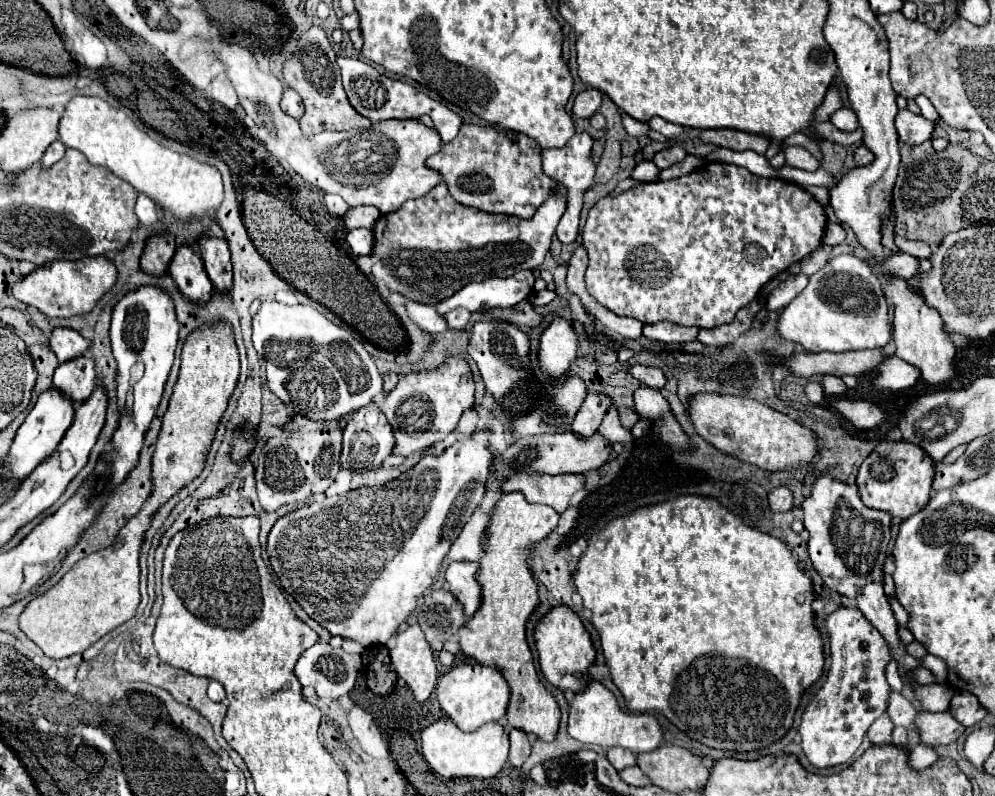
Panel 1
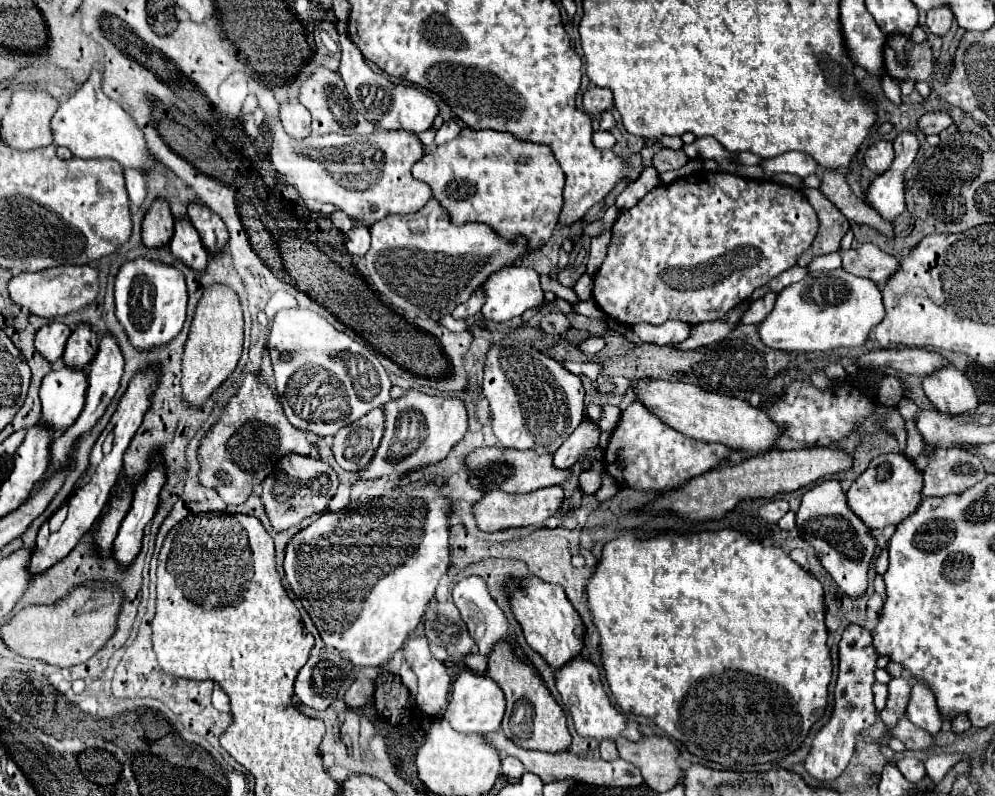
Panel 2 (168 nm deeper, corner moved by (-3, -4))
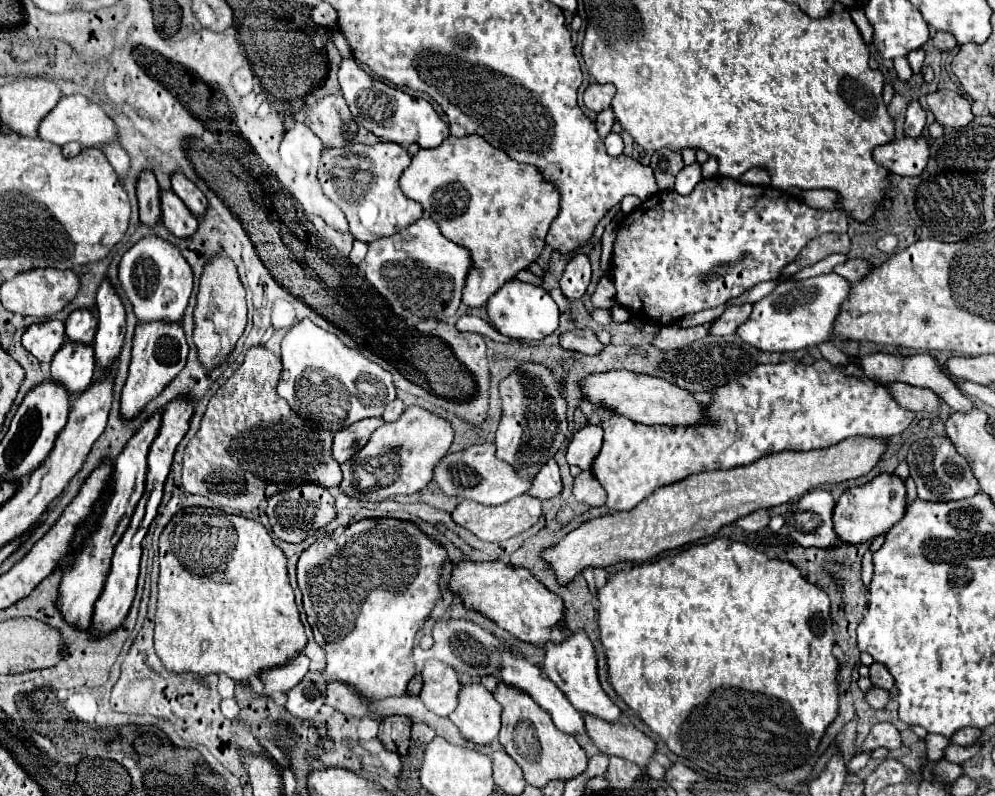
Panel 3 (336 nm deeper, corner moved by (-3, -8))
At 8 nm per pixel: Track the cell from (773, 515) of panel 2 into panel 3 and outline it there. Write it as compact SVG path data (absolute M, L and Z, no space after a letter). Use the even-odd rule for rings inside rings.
M759 509L759 511L755 511L755 513L745 515L743 519L735 521L735 523L737 523L739 527L743 527L745 531L759 531L759 529L763 529L763 527L769 525L769 513L763 511L763 509Z

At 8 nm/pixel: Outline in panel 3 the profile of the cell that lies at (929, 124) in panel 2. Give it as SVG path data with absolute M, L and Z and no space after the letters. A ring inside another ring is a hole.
M935 91L929 95L929 109L941 127L961 129L971 119L971 103L955 91Z

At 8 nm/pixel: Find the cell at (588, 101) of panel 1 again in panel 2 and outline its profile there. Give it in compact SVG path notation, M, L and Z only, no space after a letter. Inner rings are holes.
M589 87L583 93L583 107L591 115L599 115L599 113L607 111L611 105L613 105L613 93L611 93L611 89Z

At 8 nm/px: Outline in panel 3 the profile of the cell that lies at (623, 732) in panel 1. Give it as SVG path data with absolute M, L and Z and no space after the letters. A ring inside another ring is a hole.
M573 633L559 645L547 645L545 647L545 663L543 671L545 675L563 691L563 695L569 699L569 703L581 713L581 715L593 715L607 723L619 723L621 711L619 707L603 693L599 679L597 679L597 657L593 651L593 645L585 633Z

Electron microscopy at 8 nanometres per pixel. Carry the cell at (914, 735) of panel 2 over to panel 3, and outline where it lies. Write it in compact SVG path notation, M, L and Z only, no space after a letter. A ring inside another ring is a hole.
M877 723L871 733L867 735L863 747L865 751L875 751L879 747L887 747L887 749L899 749L903 745L901 741L901 733L895 725L891 723Z

